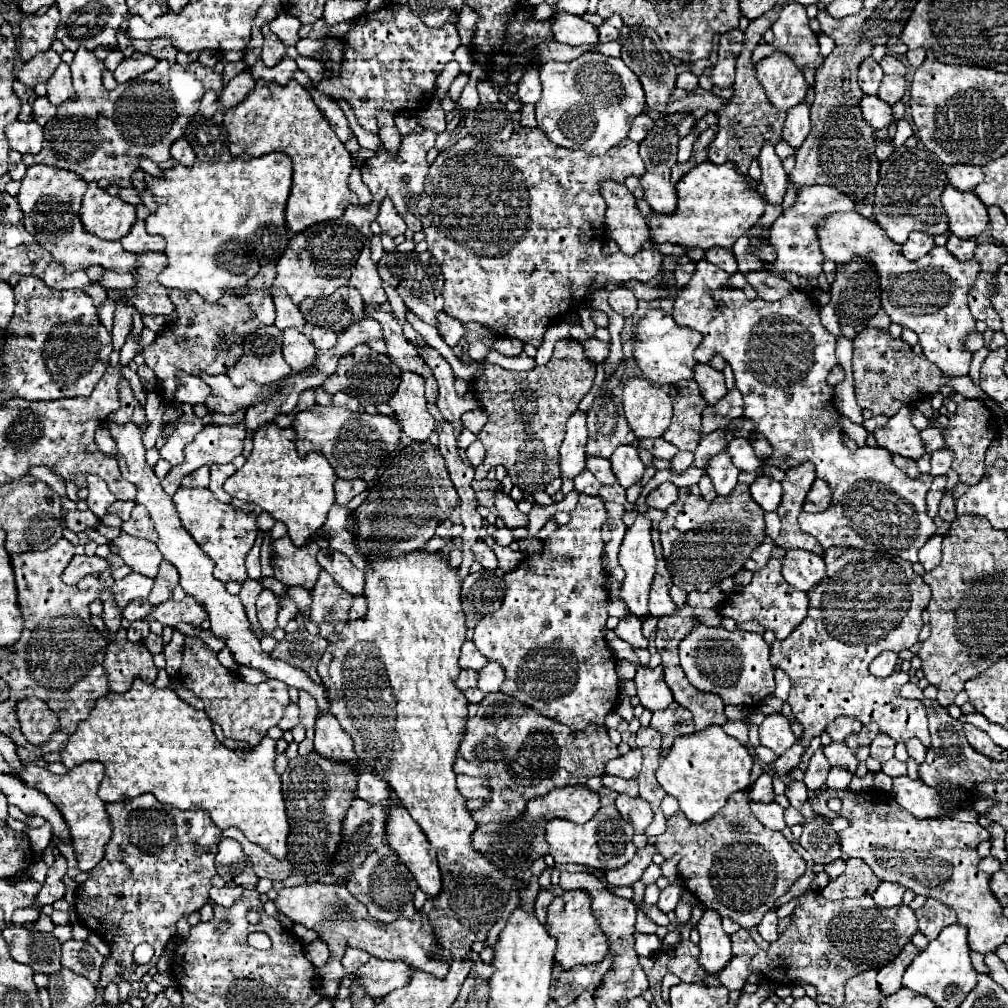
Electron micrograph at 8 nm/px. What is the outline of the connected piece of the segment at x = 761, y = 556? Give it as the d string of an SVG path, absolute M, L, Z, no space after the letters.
M767 537L753 553L751 553L751 559L745 563L745 569L749 571L759 571L763 565L767 565L767 561L771 559L771 553L775 549L775 541L771 537Z

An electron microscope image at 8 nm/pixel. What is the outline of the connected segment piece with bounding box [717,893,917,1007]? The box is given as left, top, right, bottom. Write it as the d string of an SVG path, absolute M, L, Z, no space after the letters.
M815 893L811 897L801 895L799 901L801 903L793 909L795 925L789 931L785 931L783 935L779 935L779 939L773 941L767 951L757 947L757 943L751 939L747 929L739 929L737 933L731 935L733 957L727 963L727 969L723 969L723 973L717 975L719 981L727 989L743 989L747 975L759 973L767 981L775 981L775 985L795 985L797 981L811 983L817 989L817 1003L827 1003L831 1007L839 1007L845 1001L843 987L845 987L847 979L851 979L853 975L863 973L867 969L877 969L877 967L891 963L903 951L903 947L911 941L911 937L917 933L917 917L915 917L913 909L909 909L907 905L883 909L883 907L875 905L871 895L863 895L857 899L827 901L821 893Z

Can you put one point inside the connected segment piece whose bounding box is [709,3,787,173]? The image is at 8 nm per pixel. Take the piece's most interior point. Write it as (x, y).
(749, 120)

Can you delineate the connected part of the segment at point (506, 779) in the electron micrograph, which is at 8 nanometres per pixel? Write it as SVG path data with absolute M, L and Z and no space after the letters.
M489 693L481 703L469 705L467 713L467 727L465 737L459 747L457 761L453 765L455 773L463 775L487 775L493 795L489 797L487 805L473 811L473 819L479 825L487 823L511 823L523 819L527 801L539 795L547 795L551 789L565 787L565 785L583 785L589 777L603 775L607 761L619 757L617 745L611 743L607 735L607 727L591 729L591 733L575 733L567 725L559 725L559 721L551 721L551 717L543 717L535 713L529 705L519 705L513 697L505 693Z

